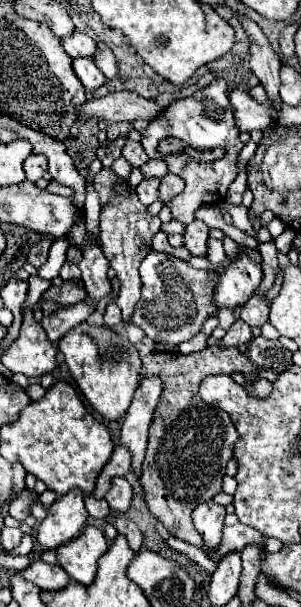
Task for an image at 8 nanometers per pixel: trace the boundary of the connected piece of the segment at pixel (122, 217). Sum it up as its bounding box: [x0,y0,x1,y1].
[100,187,160,323]

